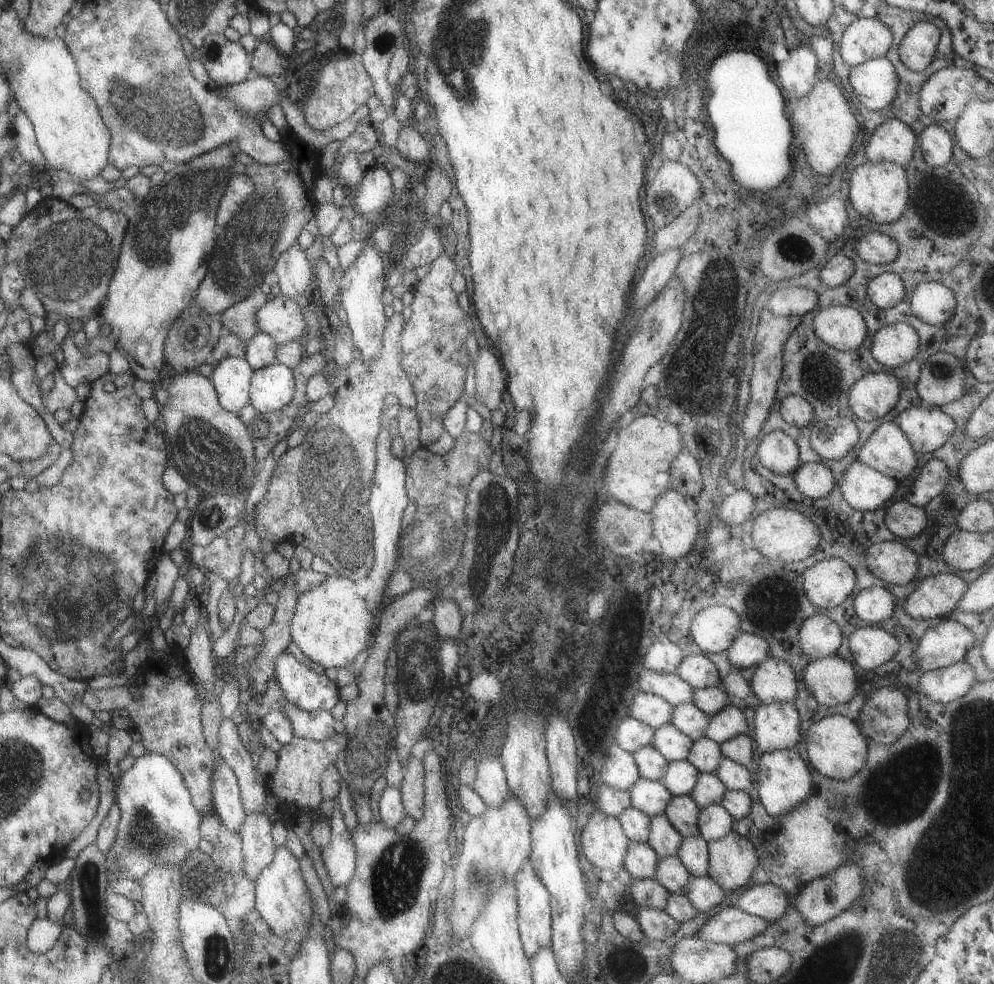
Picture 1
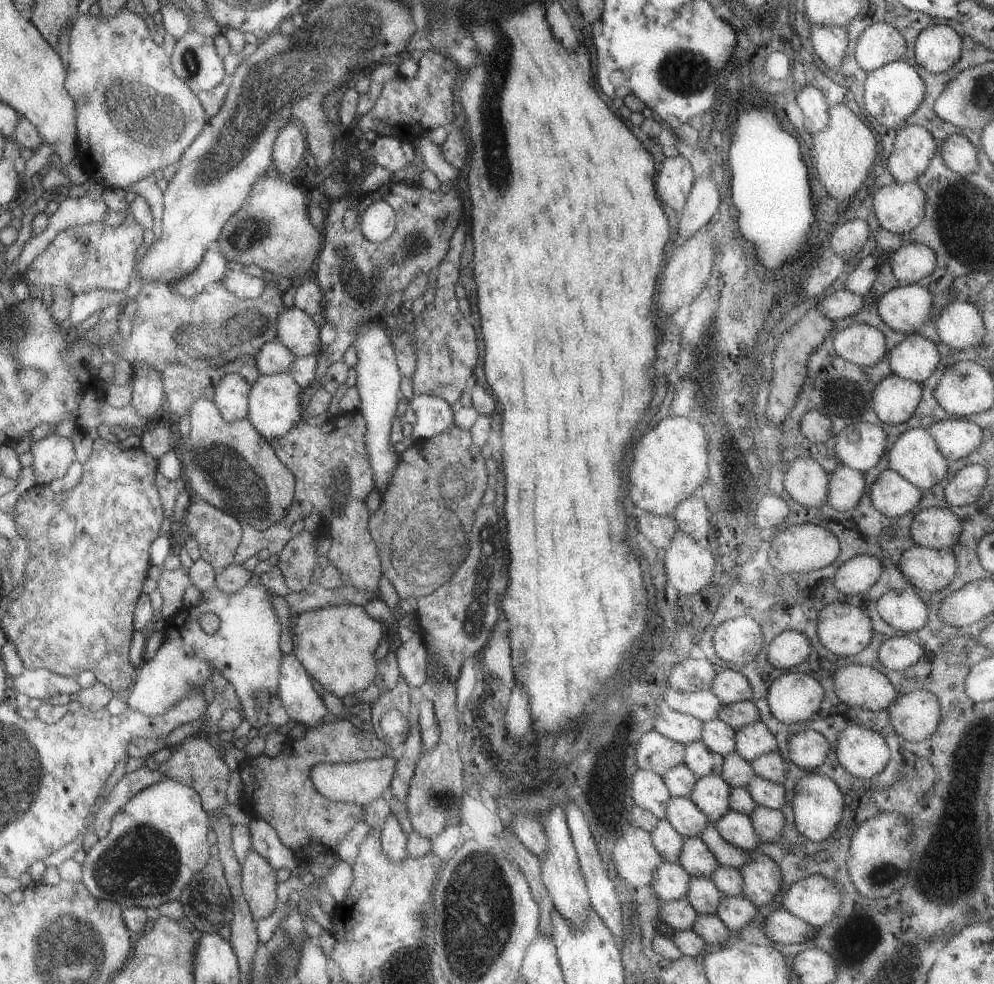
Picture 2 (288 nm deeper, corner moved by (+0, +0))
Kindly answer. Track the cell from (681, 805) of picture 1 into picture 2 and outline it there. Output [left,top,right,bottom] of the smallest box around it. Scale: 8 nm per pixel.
[697,822,749,870]

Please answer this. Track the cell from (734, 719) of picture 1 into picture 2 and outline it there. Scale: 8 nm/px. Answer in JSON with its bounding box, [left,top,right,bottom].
[735,722,777,762]

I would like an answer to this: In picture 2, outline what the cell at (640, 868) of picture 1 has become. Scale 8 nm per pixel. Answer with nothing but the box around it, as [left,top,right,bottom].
[651,862,691,902]

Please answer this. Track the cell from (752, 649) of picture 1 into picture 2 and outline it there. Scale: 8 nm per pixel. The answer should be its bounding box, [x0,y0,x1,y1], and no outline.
[765,632,809,670]

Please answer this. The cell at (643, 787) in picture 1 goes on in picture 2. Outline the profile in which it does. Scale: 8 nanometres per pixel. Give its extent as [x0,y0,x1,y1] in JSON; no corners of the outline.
[665,798,709,838]

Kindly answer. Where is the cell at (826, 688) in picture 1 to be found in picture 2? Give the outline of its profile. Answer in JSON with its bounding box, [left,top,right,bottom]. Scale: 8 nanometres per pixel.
[833,666,899,712]

